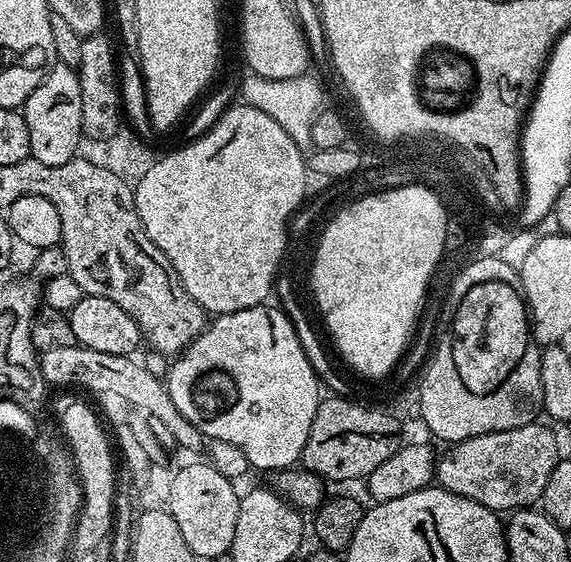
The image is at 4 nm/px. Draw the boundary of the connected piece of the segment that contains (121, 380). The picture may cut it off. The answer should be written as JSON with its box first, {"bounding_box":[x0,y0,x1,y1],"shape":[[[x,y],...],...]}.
{"bounding_box":[38,344,205,452],"shape":[[[81,344],[73,346],[61,346],[57,350],[45,350],[38,353],[39,372],[44,381],[51,384],[72,384],[73,387],[88,388],[96,392],[100,397],[105,394],[117,395],[123,398],[132,409],[140,408],[147,412],[150,418],[158,418],[160,422],[173,434],[173,442],[180,449],[188,448],[195,452],[204,447],[205,437],[193,426],[191,422],[173,406],[173,400],[169,398],[167,385],[159,380],[143,364],[138,364],[131,356],[118,356],[117,354],[101,354],[101,350],[89,350]]]}

